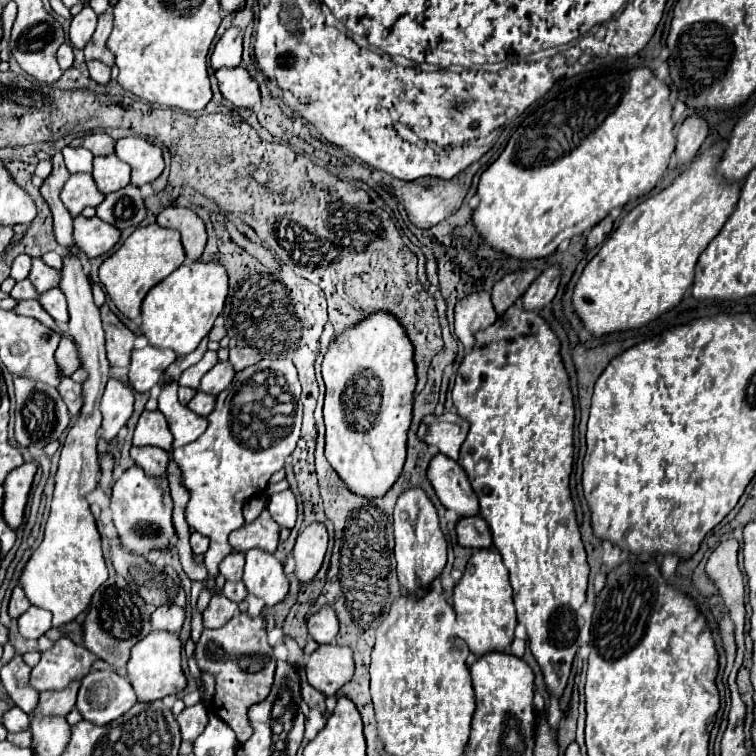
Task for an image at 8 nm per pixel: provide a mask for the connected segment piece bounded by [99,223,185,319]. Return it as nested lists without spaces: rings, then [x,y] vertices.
[[[157,223],[147,227],[137,227],[127,241],[109,255],[99,267],[99,279],[115,303],[115,307],[129,319],[137,319],[141,315],[141,301],[147,291],[161,283],[167,275],[171,275],[185,261],[185,251],[179,239],[179,233],[173,229],[159,227]]]

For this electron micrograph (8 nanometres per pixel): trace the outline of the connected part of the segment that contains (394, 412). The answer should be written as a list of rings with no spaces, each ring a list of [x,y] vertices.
[[[375,313],[375,315],[367,317],[365,321],[361,321],[359,325],[355,325],[353,329],[347,329],[341,337],[337,337],[337,341],[329,347],[329,351],[327,351],[325,359],[323,359],[323,381],[325,381],[325,387],[327,387],[325,405],[323,405],[323,417],[325,417],[325,429],[327,429],[325,431],[325,457],[327,457],[327,461],[337,471],[337,475],[343,479],[343,483],[347,485],[347,489],[351,493],[361,495],[361,497],[367,497],[369,501],[371,499],[377,499],[377,497],[383,497],[393,487],[393,483],[399,479],[399,473],[401,473],[403,463],[405,463],[407,429],[409,429],[409,423],[411,423],[413,391],[415,391],[415,383],[417,383],[415,363],[413,363],[413,345],[407,339],[407,335],[405,335],[403,327],[399,325],[399,321],[395,321],[395,317],[391,317],[389,313]]]

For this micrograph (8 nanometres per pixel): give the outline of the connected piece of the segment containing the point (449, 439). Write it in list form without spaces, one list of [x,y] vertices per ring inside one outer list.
[[[443,413],[443,415],[427,415],[421,421],[425,427],[425,443],[437,447],[441,453],[457,461],[459,447],[467,437],[469,425],[457,413]]]

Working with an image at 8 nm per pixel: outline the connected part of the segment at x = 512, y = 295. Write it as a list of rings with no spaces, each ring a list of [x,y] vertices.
[[[523,269],[511,275],[505,275],[499,283],[495,283],[491,297],[493,297],[497,315],[503,315],[519,297],[523,297],[523,293],[537,279],[537,275],[539,275],[537,269]]]

